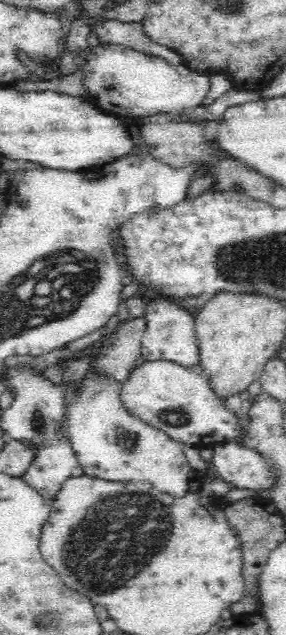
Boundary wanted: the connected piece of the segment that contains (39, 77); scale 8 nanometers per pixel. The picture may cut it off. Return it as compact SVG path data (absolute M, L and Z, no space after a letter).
M93 41L79 53L62 46L59 54L44 60L35 60L25 54L25 50L17 48L16 58L25 73L37 82L59 79L81 71L85 85L84 97L99 110L121 118L147 117L157 113L179 116L184 109L201 105L210 89L208 76L193 72L183 63L174 66L164 59L138 52L123 44L101 45Z

